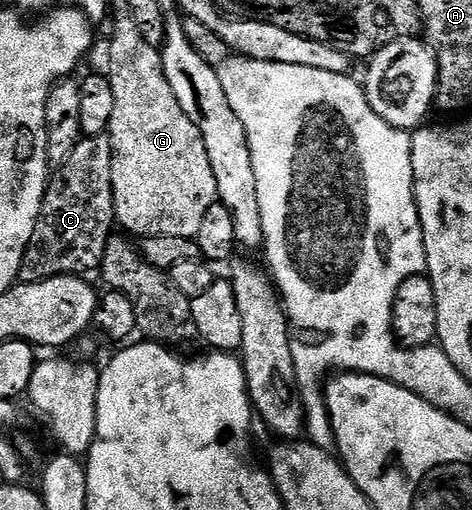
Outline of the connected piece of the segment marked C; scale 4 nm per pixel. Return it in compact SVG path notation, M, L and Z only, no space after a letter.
M106 134L89 135L75 146L67 161L61 163L49 179L34 235L20 265L20 282L36 283L60 275L82 276L103 265L105 248L115 225L112 192L112 145Z

